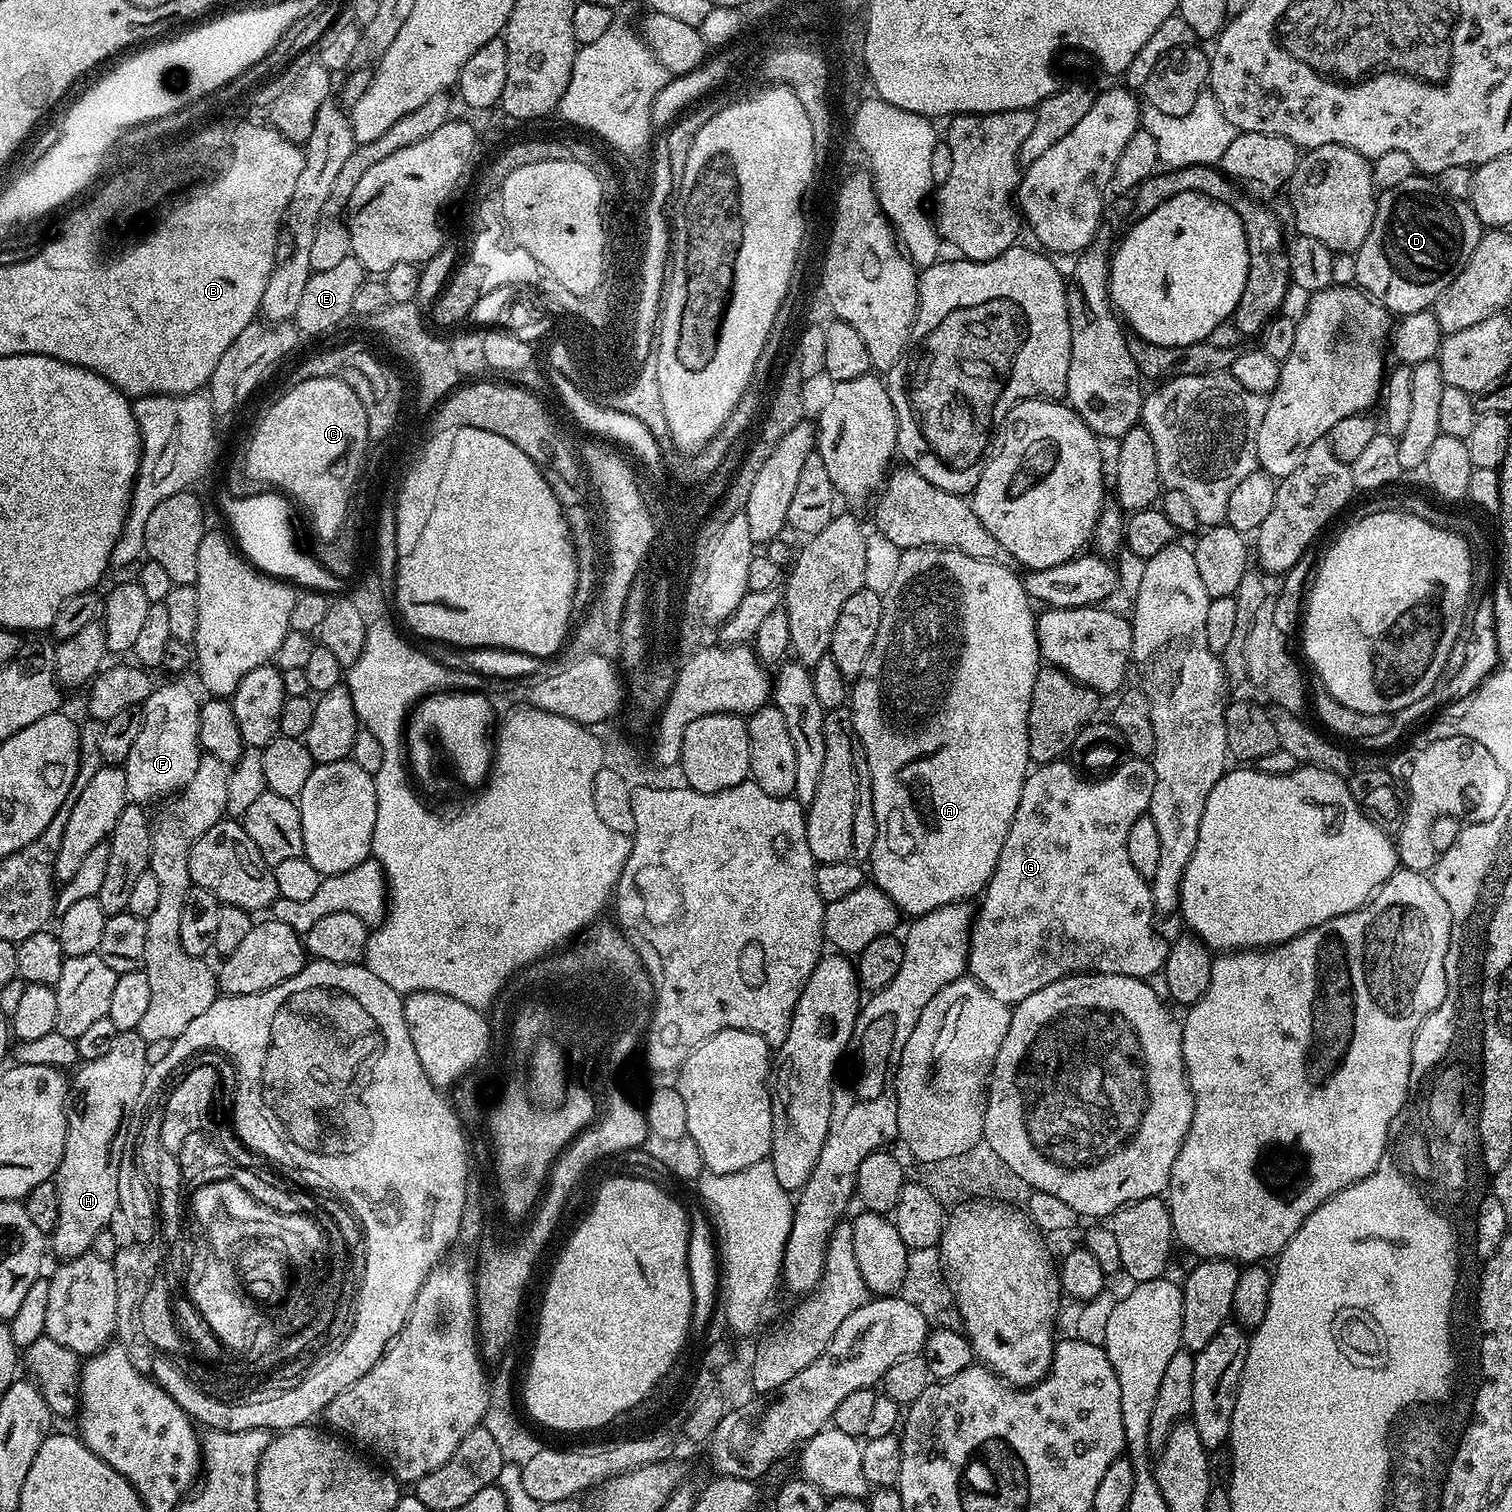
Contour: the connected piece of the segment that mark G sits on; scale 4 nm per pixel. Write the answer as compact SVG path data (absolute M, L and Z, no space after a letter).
M1064 758L1029 771L1018 810L1014 810L1014 822L1010 822L1006 842L1002 842L1002 854L998 854L996 869L979 897L966 972L1003 1004L1021 1004L1034 990L1077 974L1147 978L1161 971L1167 961L1169 941L1161 936L1154 920L1152 924L1151 883L1134 870L1130 850L1126 850L1126 834L1145 816L1154 794L1151 763L1129 758L1103 778L1083 778L1088 779Z

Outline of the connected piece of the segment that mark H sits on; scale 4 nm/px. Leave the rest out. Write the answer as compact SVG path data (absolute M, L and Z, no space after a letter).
M139 1031L117 1032L114 1046L110 1046L110 1051L103 1058L94 1058L81 1063L75 1069L76 1080L74 1076L70 1084L74 1099L71 1101L68 1113L66 1146L54 1177L56 1188L60 1191L58 1194L60 1205L56 1229L50 1233L50 1248L60 1255L61 1261L73 1260L75 1256L89 1251L94 1238L98 1238L98 1234L111 1225L108 1223L111 1222L112 1215L117 1215L119 1162L122 1159L122 1148L130 1144L127 1136L128 1123L131 1122L132 1115L135 1114L136 1107L144 1096L144 1083L150 1067L146 1058L147 1049L148 1044L142 1039Z

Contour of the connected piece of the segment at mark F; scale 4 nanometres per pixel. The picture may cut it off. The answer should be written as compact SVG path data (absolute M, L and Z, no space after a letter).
M186 684L157 685L142 705L142 730L122 767L126 774L128 797L141 806L146 802L179 793L197 773L202 749L198 738L200 698Z

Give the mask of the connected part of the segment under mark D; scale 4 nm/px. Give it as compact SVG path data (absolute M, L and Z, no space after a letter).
M1427 175L1411 176L1406 178L1406 182L1393 188L1385 188L1379 193L1370 234L1366 234L1366 242L1362 242L1362 246L1354 253L1355 283L1388 313L1397 317L1403 318L1431 309L1438 294L1442 294L1442 290L1446 290L1446 286L1450 286L1450 282L1454 282L1456 275L1466 266L1481 235L1480 219L1476 217L1467 200L1450 198L1440 190L1435 179Z

